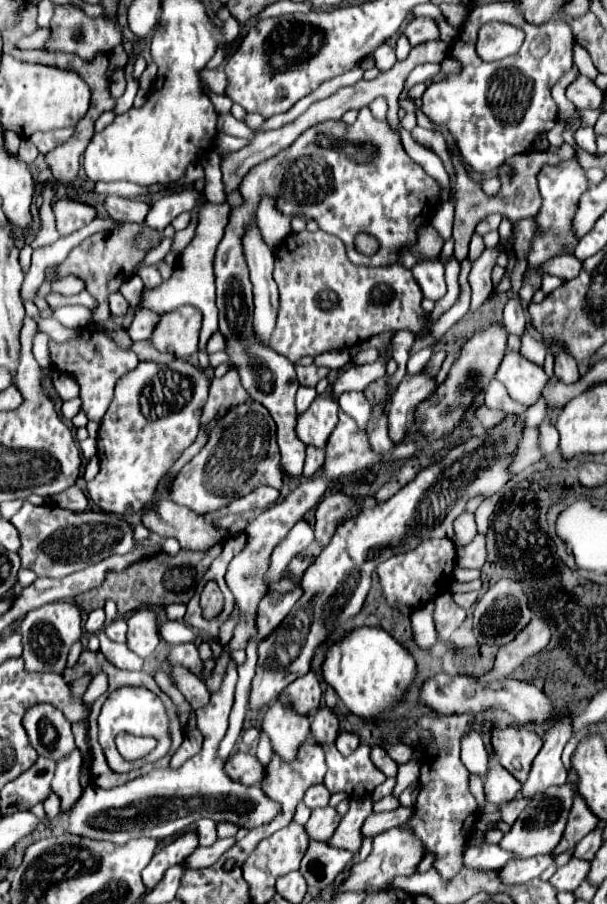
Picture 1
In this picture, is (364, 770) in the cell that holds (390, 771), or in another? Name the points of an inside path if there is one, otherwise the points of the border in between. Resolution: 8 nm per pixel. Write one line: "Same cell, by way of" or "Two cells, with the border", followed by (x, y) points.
Two cells, with the border (371, 747), (370, 759), (372, 760), (372, 763), (378, 769), (380, 769), (380, 771), (384, 773), (384, 775), (387, 778)

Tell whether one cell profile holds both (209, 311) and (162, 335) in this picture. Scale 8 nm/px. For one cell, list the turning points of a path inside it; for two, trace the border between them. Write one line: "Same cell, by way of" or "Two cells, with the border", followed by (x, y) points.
Two cells, with the border (157, 314), (175, 311), (184, 305), (193, 305), (193, 308), (198, 308), (201, 311), (199, 350), (197, 350), (195, 357)

